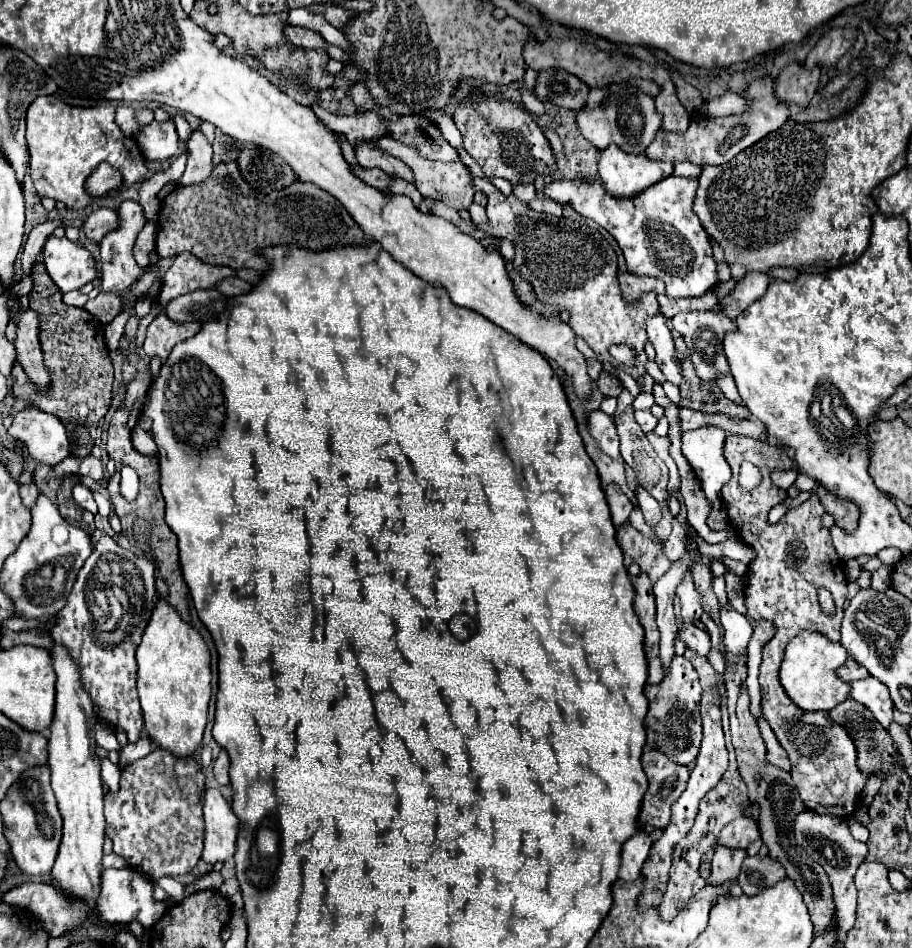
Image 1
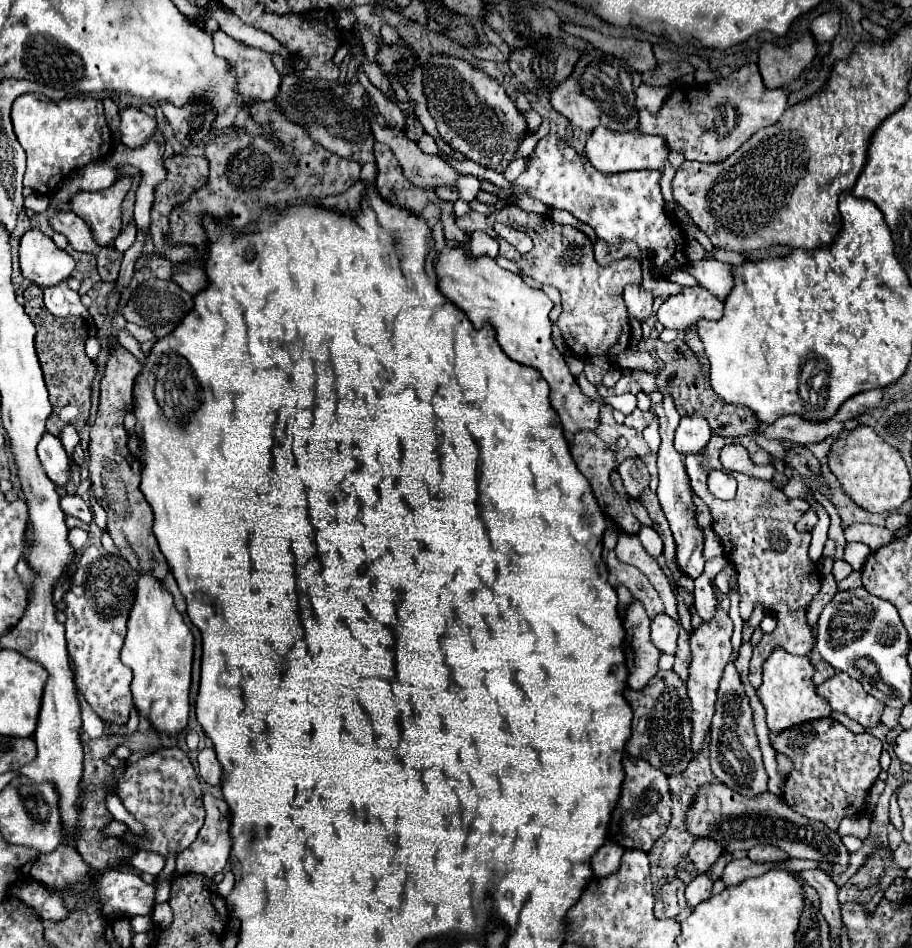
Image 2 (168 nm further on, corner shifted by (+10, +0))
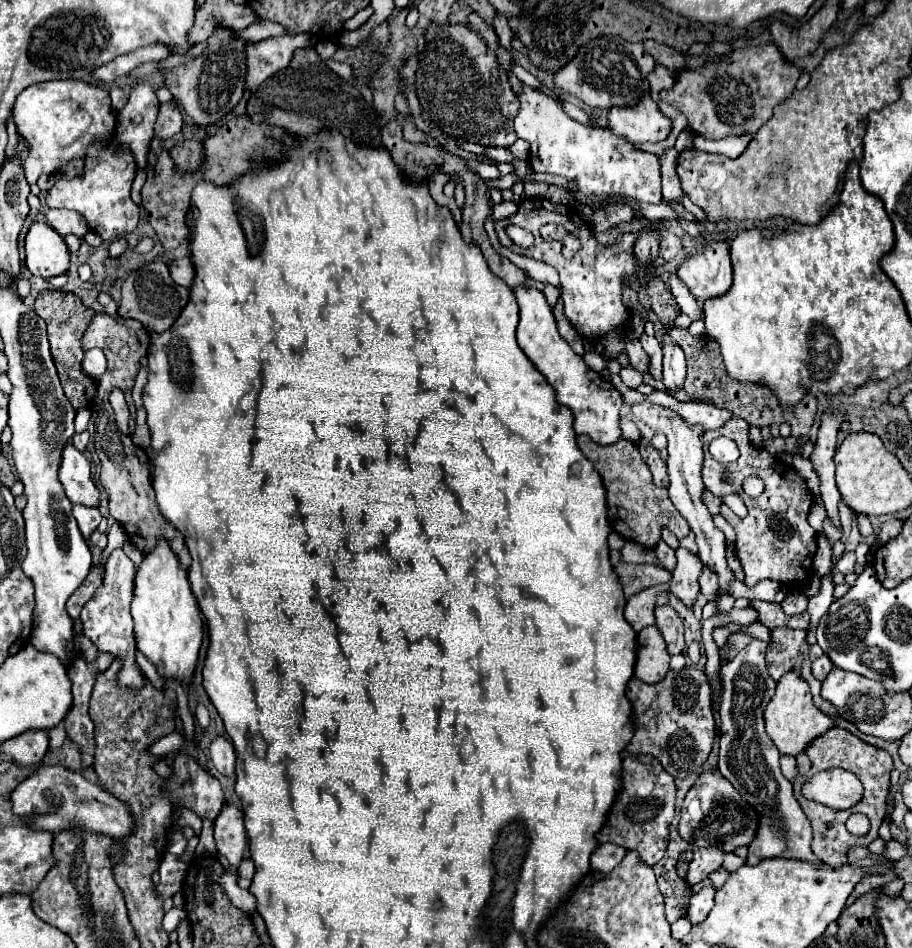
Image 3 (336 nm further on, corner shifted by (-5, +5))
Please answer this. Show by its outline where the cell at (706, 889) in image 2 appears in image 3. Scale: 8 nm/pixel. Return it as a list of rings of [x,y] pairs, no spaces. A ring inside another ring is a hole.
[[[707,886],[707,888],[701,888],[699,892],[695,892],[691,896],[691,904],[689,904],[689,910],[687,910],[687,916],[691,920],[691,924],[699,924],[707,918],[709,910],[713,908],[713,896],[715,896],[715,888],[713,886]]]

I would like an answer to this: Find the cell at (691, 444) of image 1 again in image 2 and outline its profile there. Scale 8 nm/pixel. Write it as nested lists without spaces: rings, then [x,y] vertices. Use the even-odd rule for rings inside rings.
[[[682,417],[676,429],[674,447],[682,455],[704,457],[704,449],[712,437],[712,429],[704,417]]]

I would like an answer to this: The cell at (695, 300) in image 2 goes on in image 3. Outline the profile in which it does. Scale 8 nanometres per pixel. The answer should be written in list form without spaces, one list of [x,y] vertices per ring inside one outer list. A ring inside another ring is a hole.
[[[709,234],[697,254],[677,266],[677,276],[699,300],[721,296],[731,288],[733,268],[729,260],[729,242],[723,234]]]

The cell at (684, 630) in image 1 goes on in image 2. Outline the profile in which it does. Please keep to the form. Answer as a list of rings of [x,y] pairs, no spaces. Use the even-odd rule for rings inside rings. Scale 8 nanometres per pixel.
[[[666,613],[658,615],[656,619],[652,619],[652,643],[662,651],[662,653],[674,653],[676,651],[676,641],[678,641],[678,623],[668,617]]]

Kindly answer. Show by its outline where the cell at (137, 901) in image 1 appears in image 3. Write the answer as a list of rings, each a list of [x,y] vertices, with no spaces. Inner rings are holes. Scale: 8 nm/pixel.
[[[167,852],[163,856],[159,868],[161,868],[161,884],[157,884],[157,892],[161,898],[173,896],[183,886],[183,880],[187,874],[187,862],[183,862],[177,856]]]

